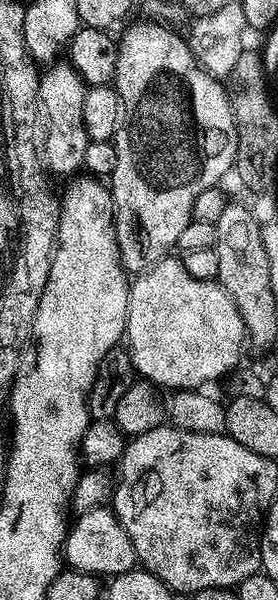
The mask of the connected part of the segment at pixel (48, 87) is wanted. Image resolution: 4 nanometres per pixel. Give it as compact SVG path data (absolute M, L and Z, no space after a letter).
M59 61L39 75L37 115L41 120L41 163L55 175L71 175L83 166L85 145L89 142L81 117L81 101L87 87L70 62Z

